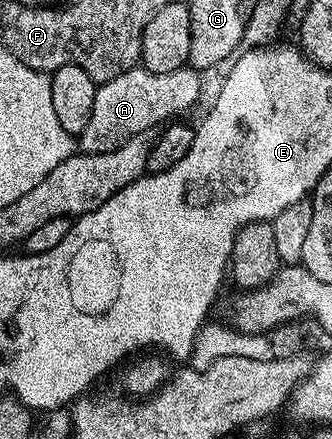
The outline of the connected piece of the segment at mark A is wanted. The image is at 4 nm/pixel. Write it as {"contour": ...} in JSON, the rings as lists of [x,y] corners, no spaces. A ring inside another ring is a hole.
{"contour":[[[136,65],[113,77],[113,81],[98,84],[89,125],[77,137],[78,150],[89,154],[109,153],[129,141],[131,135],[145,133],[166,124],[172,117],[182,116],[179,114],[189,110],[203,91],[199,79],[202,79],[200,72],[190,66],[173,73],[153,73]]]}

